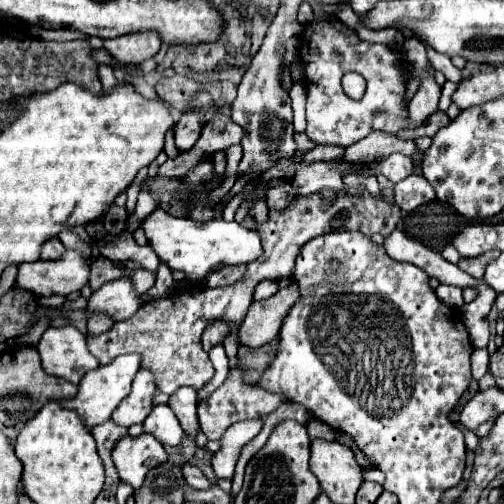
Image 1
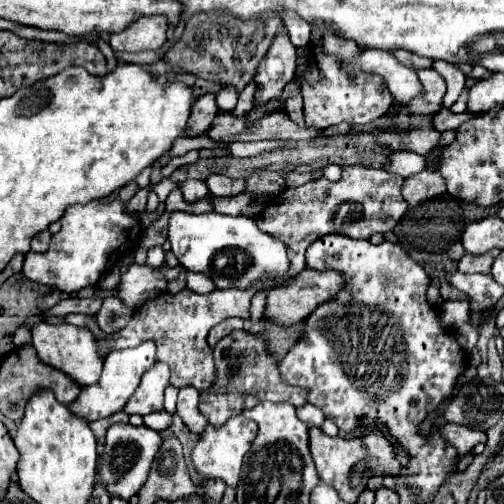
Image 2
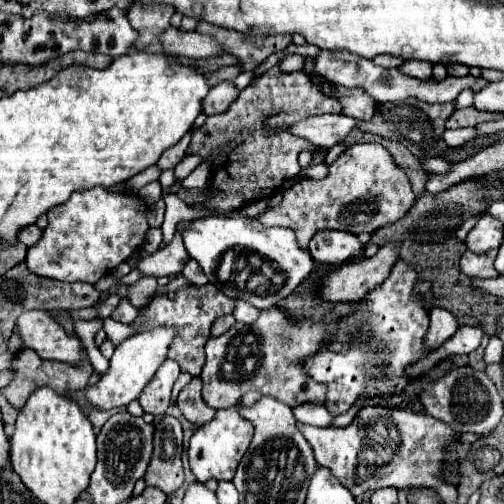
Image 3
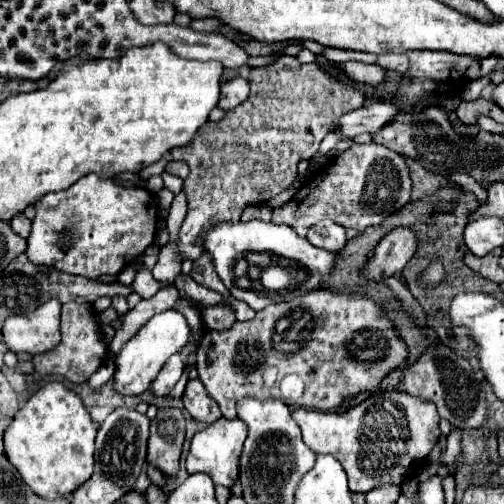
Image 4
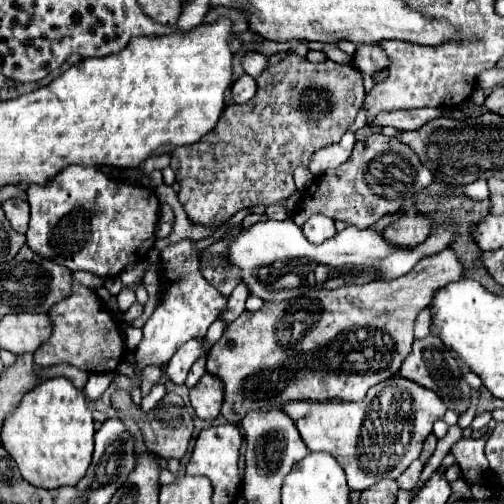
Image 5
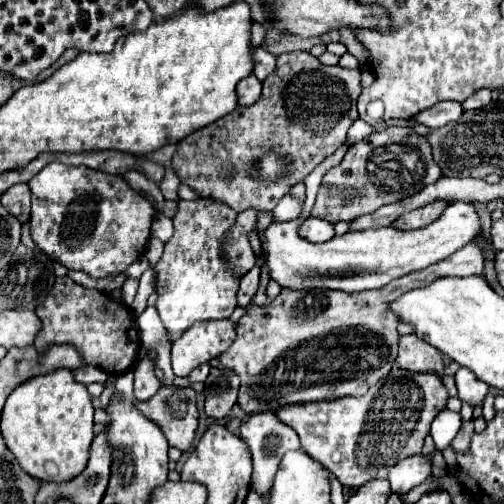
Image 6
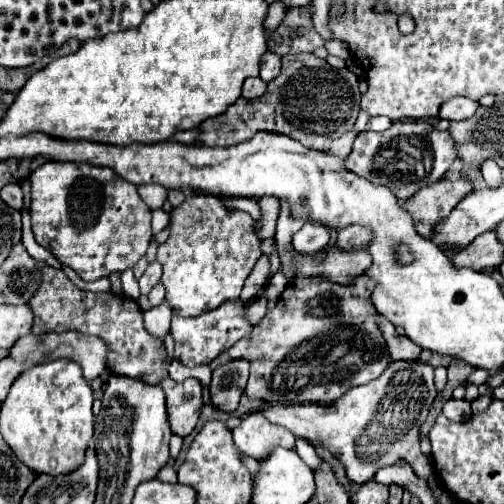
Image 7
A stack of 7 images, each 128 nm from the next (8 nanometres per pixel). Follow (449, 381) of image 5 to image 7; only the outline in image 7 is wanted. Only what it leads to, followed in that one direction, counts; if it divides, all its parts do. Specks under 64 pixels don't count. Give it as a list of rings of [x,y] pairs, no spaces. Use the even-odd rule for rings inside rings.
[[[378,316],[378,324],[384,332],[386,344],[390,348],[390,356],[392,360],[404,360],[404,362],[418,362],[422,348],[418,344],[414,344],[408,336],[400,336],[394,330],[394,324],[390,324],[388,320],[384,320],[384,316]]]

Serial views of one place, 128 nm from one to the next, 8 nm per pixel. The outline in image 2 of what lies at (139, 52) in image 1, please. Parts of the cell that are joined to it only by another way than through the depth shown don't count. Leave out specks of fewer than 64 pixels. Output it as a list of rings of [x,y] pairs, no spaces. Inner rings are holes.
[[[142,16],[122,34],[110,34],[108,44],[116,52],[140,52],[158,50],[166,42],[166,18],[164,16]]]

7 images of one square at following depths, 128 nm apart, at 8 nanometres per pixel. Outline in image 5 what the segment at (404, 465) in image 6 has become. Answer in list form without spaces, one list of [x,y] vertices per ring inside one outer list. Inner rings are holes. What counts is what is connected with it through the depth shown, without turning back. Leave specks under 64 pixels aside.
[[[468,438],[468,440],[458,440],[450,450],[462,468],[464,478],[468,478],[470,482],[484,482],[490,474],[488,460],[484,456],[484,444],[486,438],[480,440]],[[416,460],[416,462],[412,462],[410,466],[408,466],[408,470],[396,480],[398,482],[398,486],[402,488],[402,490],[412,490],[414,486],[416,486],[416,482],[418,482],[418,478],[420,478],[420,472],[422,472],[422,468],[424,468],[424,464],[422,464],[422,460]]]

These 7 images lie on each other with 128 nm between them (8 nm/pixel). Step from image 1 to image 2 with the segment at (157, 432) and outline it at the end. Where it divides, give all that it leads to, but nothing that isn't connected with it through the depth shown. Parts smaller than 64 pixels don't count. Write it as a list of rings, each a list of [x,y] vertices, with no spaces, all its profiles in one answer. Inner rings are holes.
[[[166,410],[152,412],[152,414],[143,417],[143,423],[146,424],[148,428],[156,430],[156,432],[160,432],[160,430],[168,430],[168,428],[172,426],[172,414],[168,414]]]

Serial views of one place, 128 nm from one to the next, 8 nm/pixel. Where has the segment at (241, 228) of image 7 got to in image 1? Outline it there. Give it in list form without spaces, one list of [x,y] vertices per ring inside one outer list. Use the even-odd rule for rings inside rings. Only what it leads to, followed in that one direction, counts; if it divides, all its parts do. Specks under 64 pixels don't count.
[[[124,354],[124,356],[118,356],[112,364],[106,364],[106,366],[100,366],[98,370],[90,370],[78,384],[78,392],[74,398],[70,400],[60,400],[60,404],[64,408],[70,408],[74,412],[78,412],[80,420],[84,426],[88,428],[94,428],[98,424],[104,424],[106,420],[110,420],[112,412],[116,410],[116,406],[122,402],[122,398],[128,396],[130,392],[130,384],[136,376],[136,372],[140,370],[140,356],[136,354]]]

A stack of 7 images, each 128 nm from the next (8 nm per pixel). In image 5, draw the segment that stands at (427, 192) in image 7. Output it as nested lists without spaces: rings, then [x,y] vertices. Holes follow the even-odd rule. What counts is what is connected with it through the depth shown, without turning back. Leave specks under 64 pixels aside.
[[[404,214],[396,218],[382,236],[400,248],[416,248],[416,244],[422,244],[430,234],[430,220],[422,214]]]

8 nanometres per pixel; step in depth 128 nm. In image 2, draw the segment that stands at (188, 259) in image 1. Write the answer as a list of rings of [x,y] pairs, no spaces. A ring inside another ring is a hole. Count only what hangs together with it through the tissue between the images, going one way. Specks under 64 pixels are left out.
[[[165,178],[158,184],[152,187],[152,191],[156,192],[160,202],[165,204],[165,199],[167,199],[168,195],[176,188],[176,184],[174,184],[170,178]],[[170,212],[168,218],[168,232],[166,238],[170,240],[170,248],[174,256],[178,258],[180,266],[184,266],[190,272],[206,274],[216,282],[218,288],[246,288],[248,284],[256,282],[262,274],[270,274],[278,280],[278,286],[286,282],[288,272],[288,258],[286,248],[280,244],[280,240],[260,232],[256,228],[254,218],[246,216],[226,216],[218,212],[210,214],[186,214],[186,212]],[[222,254],[226,258],[226,266],[218,268],[216,258]],[[236,254],[246,254],[246,270],[236,270]]]

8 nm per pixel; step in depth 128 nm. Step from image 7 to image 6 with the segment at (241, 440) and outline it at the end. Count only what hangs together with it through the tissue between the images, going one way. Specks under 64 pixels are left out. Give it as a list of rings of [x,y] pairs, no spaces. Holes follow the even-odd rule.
[[[274,412],[250,414],[248,420],[242,424],[240,432],[242,432],[242,440],[248,444],[248,448],[252,452],[254,470],[252,470],[250,488],[256,494],[260,494],[260,496],[268,496],[270,488],[272,488],[272,482],[274,482],[274,474],[276,474],[278,466],[280,466],[282,456],[288,450],[298,450],[300,448],[300,438],[298,438],[298,434],[288,424],[282,424],[282,420]]]

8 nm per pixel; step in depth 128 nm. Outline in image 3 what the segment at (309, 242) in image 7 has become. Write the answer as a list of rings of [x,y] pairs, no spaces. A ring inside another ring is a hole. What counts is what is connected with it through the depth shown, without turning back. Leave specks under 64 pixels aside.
[[[318,232],[308,246],[308,252],[314,262],[320,264],[344,264],[352,258],[364,256],[364,244],[358,240],[358,236],[352,236],[348,232]]]

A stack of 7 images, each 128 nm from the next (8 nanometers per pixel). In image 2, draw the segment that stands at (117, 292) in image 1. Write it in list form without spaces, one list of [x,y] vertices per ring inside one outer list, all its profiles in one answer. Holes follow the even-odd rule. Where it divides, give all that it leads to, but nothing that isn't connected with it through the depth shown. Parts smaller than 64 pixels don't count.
[[[132,264],[120,278],[116,286],[116,296],[122,300],[124,306],[130,310],[140,308],[146,300],[154,296],[154,292],[164,292],[166,290],[166,280],[160,278],[158,268],[150,268],[146,264],[138,266]]]

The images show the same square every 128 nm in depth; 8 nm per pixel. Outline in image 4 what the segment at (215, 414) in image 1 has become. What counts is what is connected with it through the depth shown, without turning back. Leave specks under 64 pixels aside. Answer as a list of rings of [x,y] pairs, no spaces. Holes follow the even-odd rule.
[[[312,290],[304,296],[292,298],[288,302],[280,302],[280,304],[272,304],[260,312],[256,312],[256,316],[248,322],[234,322],[234,326],[230,330],[218,332],[218,330],[208,330],[198,346],[198,360],[196,360],[196,370],[198,370],[198,378],[202,380],[208,396],[212,396],[212,400],[216,400],[216,404],[222,410],[224,418],[236,418],[236,402],[244,396],[256,396],[258,400],[268,400],[268,398],[278,398],[288,406],[294,408],[310,408],[310,410],[320,410],[320,412],[332,412],[340,406],[340,402],[356,392],[370,392],[374,388],[378,388],[380,380],[394,368],[406,364],[406,342],[402,338],[398,338],[394,322],[374,304],[372,298],[362,298],[362,296],[348,296],[348,294],[332,294],[330,290]]]

